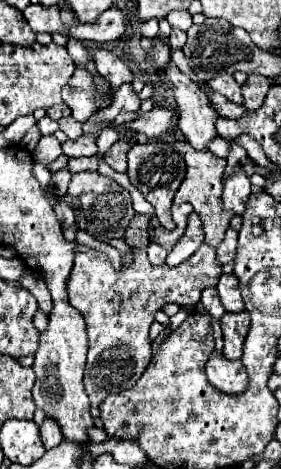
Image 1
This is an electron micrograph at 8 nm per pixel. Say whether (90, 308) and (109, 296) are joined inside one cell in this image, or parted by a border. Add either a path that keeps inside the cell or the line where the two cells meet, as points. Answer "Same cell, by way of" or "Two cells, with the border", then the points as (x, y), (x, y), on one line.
Same cell, by way of (99, 303)

